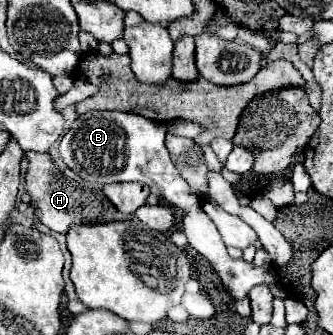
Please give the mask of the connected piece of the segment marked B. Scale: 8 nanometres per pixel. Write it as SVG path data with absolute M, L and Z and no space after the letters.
M85 112L77 116L67 134L61 138L61 158L65 164L77 172L83 180L113 184L113 182L143 182L151 188L151 194L161 198L165 204L175 206L183 214L183 232L189 240L189 246L211 262L219 274L223 286L231 292L235 300L247 296L247 292L257 284L277 282L269 266L253 266L245 260L233 260L227 254L227 248L221 240L221 234L215 230L213 220L205 214L203 202L189 190L187 182L179 176L173 166L169 152L165 148L167 124L153 122L127 112Z

